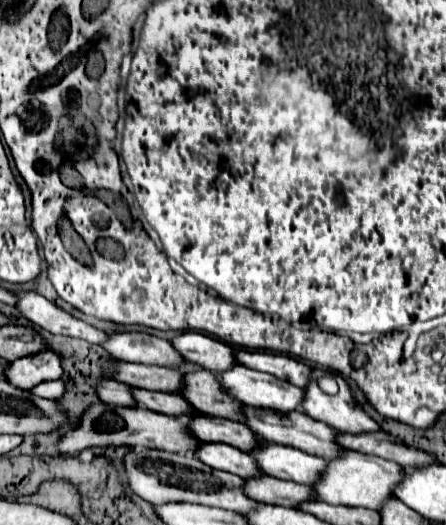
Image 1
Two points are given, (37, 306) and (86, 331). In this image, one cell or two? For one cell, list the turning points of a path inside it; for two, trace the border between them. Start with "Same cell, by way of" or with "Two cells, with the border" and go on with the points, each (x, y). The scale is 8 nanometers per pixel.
Same cell, by way of (84, 328)

